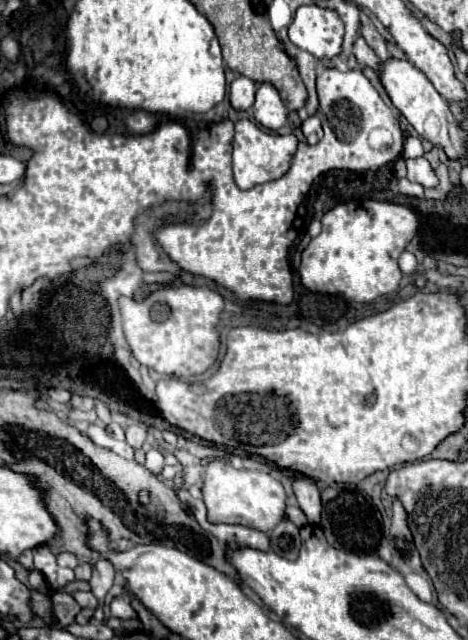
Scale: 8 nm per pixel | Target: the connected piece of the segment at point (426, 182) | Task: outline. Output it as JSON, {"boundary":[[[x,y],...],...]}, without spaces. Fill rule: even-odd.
{"boundary":[[[426,157],[410,159],[410,161],[406,161],[406,165],[408,165],[408,179],[410,181],[420,183],[422,187],[430,187],[430,189],[438,187],[438,177]]]}

